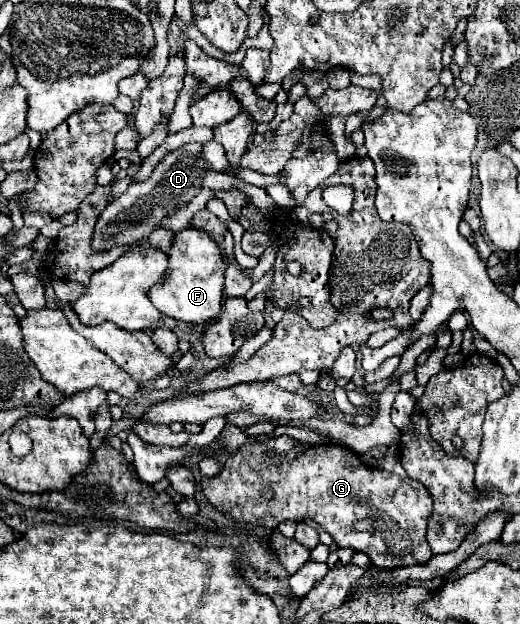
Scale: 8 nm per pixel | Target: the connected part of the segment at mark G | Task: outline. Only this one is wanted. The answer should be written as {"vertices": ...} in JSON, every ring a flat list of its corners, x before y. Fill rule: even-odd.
{"vertices":[[288,435,268,437,268,441,249,438,247,443,226,459,224,469,218,475,202,475,200,487,204,497,212,507,224,515,230,515,234,521,246,521,270,529,286,519,302,521,308,517,326,533,330,533,338,547,352,549,358,549,358,531,354,529,354,523,370,519,374,533,370,535,370,543,364,553,378,567,406,567,426,563,432,557,432,551,426,543,432,497,420,481,368,467,362,463,358,453,336,443,306,447,298,457,284,459,280,467,266,459,268,451,286,455,296,447,300,447,300,441],[266,487,272,489,272,499,262,495]]}

